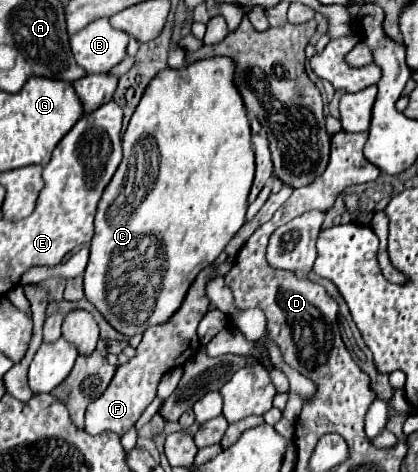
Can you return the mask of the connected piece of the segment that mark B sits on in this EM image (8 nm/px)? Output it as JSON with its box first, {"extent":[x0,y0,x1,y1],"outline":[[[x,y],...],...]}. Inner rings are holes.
{"extent":[70,17,128,73],"outline":[[[108,17],[88,23],[70,37],[74,59],[86,73],[108,73],[126,57],[128,35],[114,29]]]}

